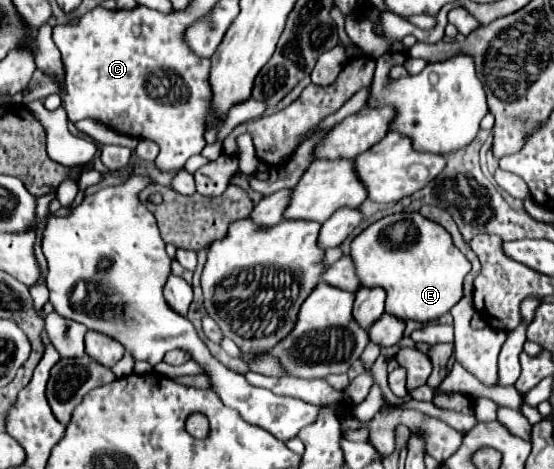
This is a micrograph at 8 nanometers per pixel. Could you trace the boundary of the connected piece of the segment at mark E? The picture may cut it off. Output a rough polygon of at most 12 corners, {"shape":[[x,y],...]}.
{"shape":[[421,213],[351,241],[363,285],[419,323],[451,311],[471,263]]}

